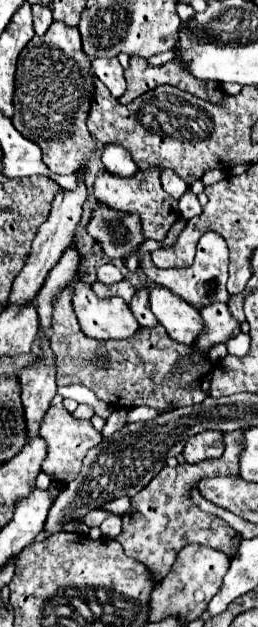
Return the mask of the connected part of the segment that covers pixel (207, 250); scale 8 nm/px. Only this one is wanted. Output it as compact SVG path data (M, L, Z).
M206 232L196 248L196 260L190 268L156 268L150 260L150 254L140 256L140 266L142 272L156 284L166 286L168 290L172 290L174 294L182 296L184 300L188 300L188 304L192 304L194 308L204 308L208 304L214 302L228 302L230 294L226 290L226 282L228 282L228 246L226 240L222 236L216 236L216 232Z

